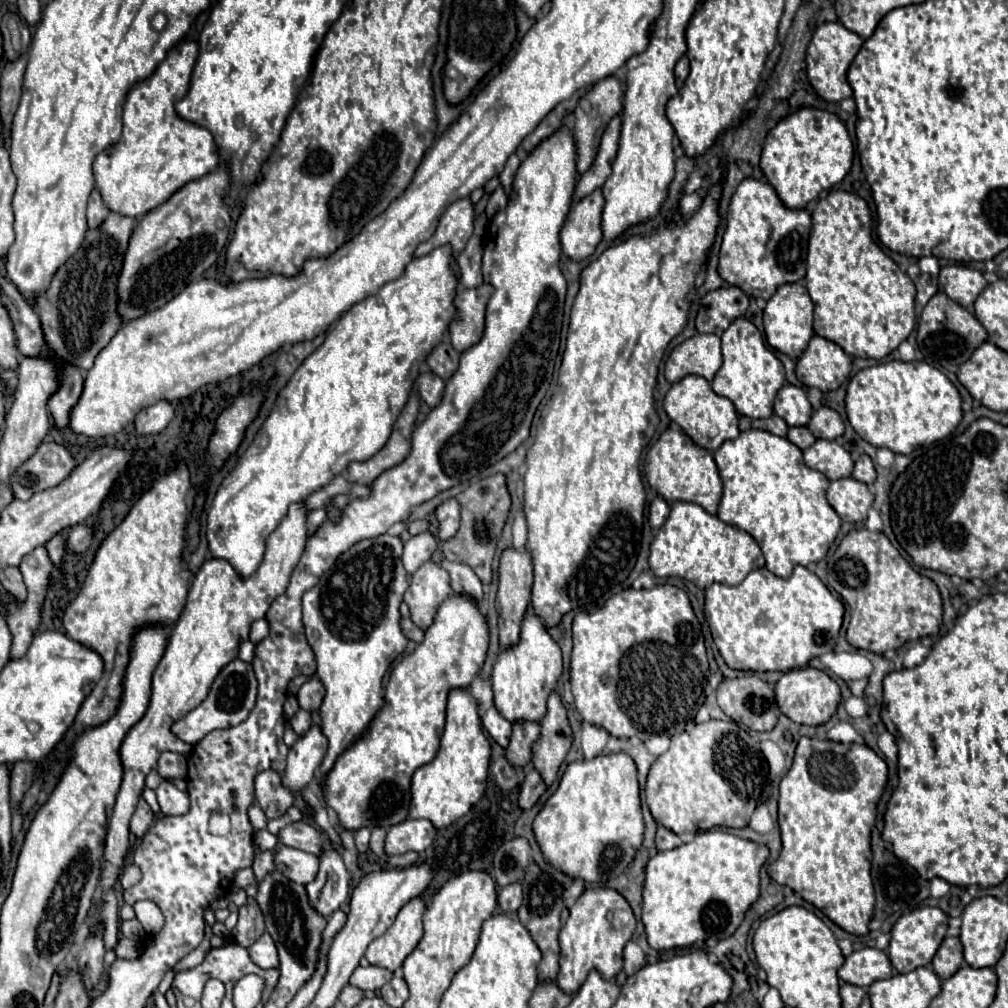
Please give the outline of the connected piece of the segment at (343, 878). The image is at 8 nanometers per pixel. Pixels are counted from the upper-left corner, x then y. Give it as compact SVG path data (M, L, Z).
M337 850L323 852L319 858L319 874L307 884L311 906L321 916L331 916L349 898L349 872Z

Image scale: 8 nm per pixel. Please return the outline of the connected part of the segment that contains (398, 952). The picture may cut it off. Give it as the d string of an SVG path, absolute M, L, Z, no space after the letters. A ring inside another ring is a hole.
M413 898L411 902L407 902L397 914L397 920L387 928L387 932L367 946L365 958L369 960L369 964L387 968L391 972L401 968L403 960L423 938L423 912L423 898Z

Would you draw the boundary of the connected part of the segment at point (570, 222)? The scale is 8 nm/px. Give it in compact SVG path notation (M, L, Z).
M597 188L593 194L571 206L571 212L561 230L561 248L573 260L589 258L603 238L601 212L603 212L603 192Z

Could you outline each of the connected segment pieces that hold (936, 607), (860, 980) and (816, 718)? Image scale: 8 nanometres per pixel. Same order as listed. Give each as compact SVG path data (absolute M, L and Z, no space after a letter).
M865 528L851 530L827 562L827 584L851 608L847 642L855 648L869 650L875 654L885 654L887 650L901 648L905 642L919 640L923 636L933 636L939 632L943 606L937 584L931 578L921 576L917 570L913 570L911 564L899 554L899 550L889 542L889 538L883 532L871 532Z
M863 948L845 958L845 964L839 968L839 978L843 982L869 988L877 980L893 976L893 966L885 950Z
M807 666L807 668L789 670L779 678L777 688L775 688L775 700L781 712L793 722L807 724L807 726L819 726L819 724L825 724L837 712L841 692L839 692L837 682L827 672Z

